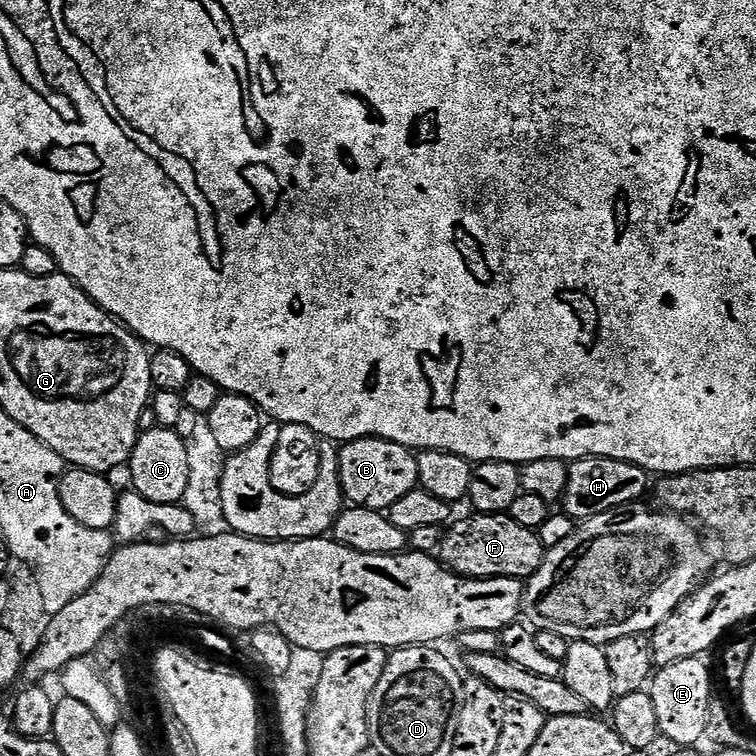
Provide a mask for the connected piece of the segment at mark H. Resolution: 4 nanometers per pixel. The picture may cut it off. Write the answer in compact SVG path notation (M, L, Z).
M589 456L586 460L575 461L568 469L568 486L562 501L563 515L583 522L591 516L627 509L645 499L643 496L648 492L648 480L650 474L645 468L625 460Z

